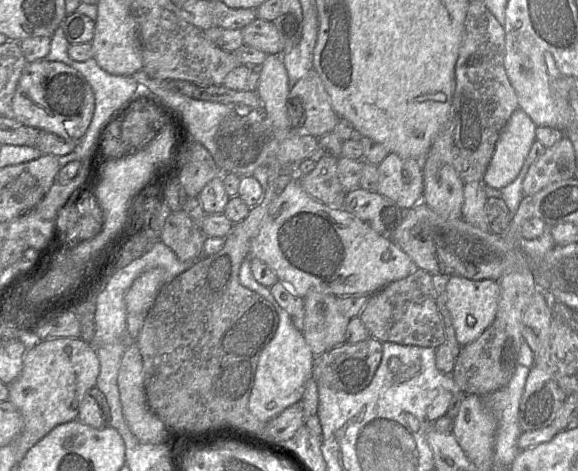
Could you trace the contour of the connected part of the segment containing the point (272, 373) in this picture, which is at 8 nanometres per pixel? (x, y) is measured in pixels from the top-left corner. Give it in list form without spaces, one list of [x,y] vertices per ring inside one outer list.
[[[250,258],[245,259],[241,264],[239,282],[270,302],[278,315],[277,330],[260,355],[249,399],[251,413],[261,422],[268,422],[286,408],[301,401],[305,383],[312,378],[315,355],[309,348],[303,333],[297,330],[288,313],[277,303],[270,288],[256,281],[251,271]]]

